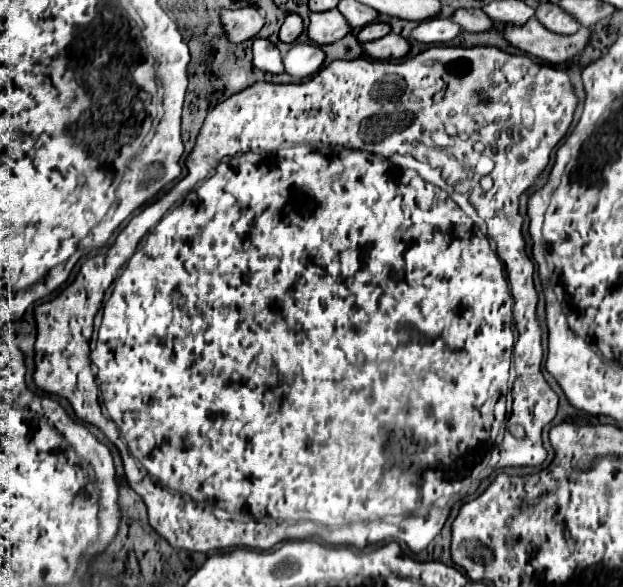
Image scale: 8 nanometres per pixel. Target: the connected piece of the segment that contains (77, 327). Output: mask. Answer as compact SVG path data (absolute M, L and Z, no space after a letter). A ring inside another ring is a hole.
M444 45L444 47L426 49L426 51L422 51L420 55L412 57L412 59L406 59L406 61L400 61L400 63L372 61L372 59L362 59L362 57L360 57L360 59L352 59L352 61L332 61L328 67L320 69L316 75L312 75L308 81L302 81L302 83L286 83L286 85L282 85L282 83L258 81L258 83L254 83L254 85L242 89L240 93L228 97L226 101L220 101L220 103L206 115L206 121L204 121L204 125L202 125L202 129L200 129L200 133L198 133L198 137L196 137L194 153L188 155L188 159L185 160L185 165L188 167L188 175L186 175L182 181L178 181L168 193L164 193L161 197L154 200L153 203L147 205L140 213L134 215L134 217L130 219L130 223L120 231L120 235L116 237L114 245L112 245L106 253L98 253L98 255L94 255L94 257L88 257L86 265L82 265L82 269L80 269L80 273L76 275L76 279L74 279L68 287L64 287L62 293L60 293L58 297L50 299L48 303L36 305L36 309L34 309L34 319L36 319L36 329L38 329L36 345L34 345L34 351L36 351L36 355L34 355L34 363L36 363L36 369L34 369L34 383L36 383L36 387L38 387L40 391L52 393L52 395L60 395L60 397L68 399L68 403L70 403L72 409L74 409L74 415L76 415L80 421L90 423L90 425L94 425L94 427L98 427L98 429L102 431L102 411L100 411L100 403L98 403L98 387L96 387L96 381L94 381L92 363L98 367L98 379L100 379L100 383L102 383L100 389L102 389L104 405L106 405L106 409L108 409L112 421L116 423L116 427L118 427L121 436L112 437L112 435L106 433L106 437L118 447L120 457L122 457L122 463L124 463L124 475L128 485L130 485L130 487L142 497L142 501L146 503L150 525L152 525L172 547L178 547L178 549L187 551L200 551L200 553L215 550L225 551L232 547L252 547L252 549L255 550L266 551L272 549L274 545L278 545L280 541L306 541L306 539L308 539L308 541L318 541L318 543L330 545L330 547L351 546L359 550L359 547L356 547L356 543L360 545L360 531L364 529L364 525L366 525L366 523L374 523L374 521L384 521L384 523L390 523L390 525L396 525L396 523L398 523L398 527L400 527L400 531L402 531L402 533L398 533L398 539L390 539L390 541L398 541L401 543L403 541L414 551L414 553L426 549L428 543L440 533L440 529L442 529L442 525L444 525L444 521L446 521L446 517L448 517L448 509L446 509L446 507L442 507L442 509L430 507L430 513L428 513L426 517L414 515L416 509L422 507L422 505L436 503L442 495L460 493L460 489L464 487L464 481L466 481L468 489L470 489L470 483L472 483L472 485L480 485L480 479L486 477L486 475L482 475L482 473L486 473L484 461L488 463L488 455L490 455L490 449L492 449L492 439L496 437L498 427L500 427L500 423L502 423L502 419L504 419L504 413L506 413L506 391L508 391L508 385L506 385L506 383L508 383L510 355L513 354L513 347L515 344L514 335L512 333L513 299L508 281L510 281L512 295L514 295L514 313L516 313L516 329L518 329L518 339L516 339L516 347L514 347L514 353L516 353L514 365L516 365L518 379L516 379L516 383L514 383L514 387L512 387L514 403L512 403L512 415L510 415L508 421L510 421L510 423L522 425L522 427L526 429L526 439L518 441L518 439L514 439L514 437L506 431L504 441L500 443L500 463L498 463L498 467L522 467L522 465L534 465L534 467L536 467L536 465L544 463L544 459L546 459L546 449L542 447L542 429L544 429L544 425L548 425L548 423L556 417L556 411L558 411L558 397L556 397L556 393L548 387L548 383L544 381L542 371L540 371L544 351L542 351L542 329L538 327L538 321L536 321L536 303L538 303L538 295L536 295L534 281L532 281L532 275L534 275L534 262L524 253L524 239L522 239L522 223L524 223L524 219L522 219L522 215L518 213L518 201L519 197L533 186L536 177L542 173L542 169L548 165L552 149L554 149L556 143L566 135L566 131L568 131L568 127L570 127L570 123L572 123L576 105L578 105L578 99L576 99L576 95L574 95L574 89L572 89L572 85L570 85L570 79L568 79L566 71L556 69L556 67L552 67L552 65L546 65L546 63L542 63L542 61L536 61L536 59L532 59L532 57L528 57L528 55L512 55L512 53L500 51L498 47L450 47L450 45ZM446 123L454 123L454 125L458 125L458 129L464 129L464 125L468 125L468 127L464 129L464 133L468 133L468 135L472 135L476 141L484 143L484 147L486 147L486 149L484 149L484 155L488 155L488 157L494 161L494 169L492 169L492 173L490 173L490 177L493 180L493 186L490 191L472 191L472 193L468 193L465 190L466 181L471 181L471 179L465 176L465 173L462 169L460 170L458 165L451 165L450 158L447 156L446 158L440 156L440 150L435 150L426 146L426 139L428 139L430 131L444 129ZM182 231L188 231L188 237L180 237L178 233L182 233ZM147 234L148 239L146 239L146 243L144 243L140 249L136 249L138 243L142 241L141 238L146 237ZM192 251L196 251L196 255L198 255L198 261L200 261L200 275L198 275L198 277L188 275L188 277L184 279L184 269L188 269L188 265L192 265ZM114 279L116 279L116 285L114 285L114 291L112 291L108 303L104 305L104 319L102 319L102 325L100 325L100 331L98 331L98 343L96 343L96 349L94 349L92 355L90 355L88 343L90 343L90 335L92 335L92 321L94 321L94 315L96 315L98 309L100 309L100 303L102 303L102 297L104 297L106 289L112 285ZM278 293L282 293L282 295L286 293L286 297L288 297L280 307L278 307L278 301L276 301L276 295L278 295ZM400 413L406 413L408 419L398 419L398 423L396 423L396 415L400 415ZM424 421L430 421L430 423L428 423L428 431L426 431L428 437L426 437L426 443L424 443L424 449L422 449L420 443L414 443L416 437L414 437L414 431L412 431L412 429L414 429L416 425L422 425ZM394 439L398 439L398 443L402 443L402 445L410 443L410 447L412 447L412 443L414 443L416 447L410 449L410 451L414 451L414 453L408 455L408 453L400 451L400 447L398 447L398 443L396 443ZM446 473L462 473L462 485L460 485L458 481L448 481Z

